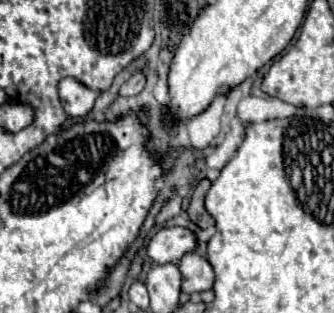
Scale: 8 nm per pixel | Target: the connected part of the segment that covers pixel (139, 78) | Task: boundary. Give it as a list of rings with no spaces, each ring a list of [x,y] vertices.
[[[137,70],[119,90],[121,96],[135,96],[139,94],[143,88],[145,88],[145,82],[147,82],[147,76],[145,76],[145,70]]]

